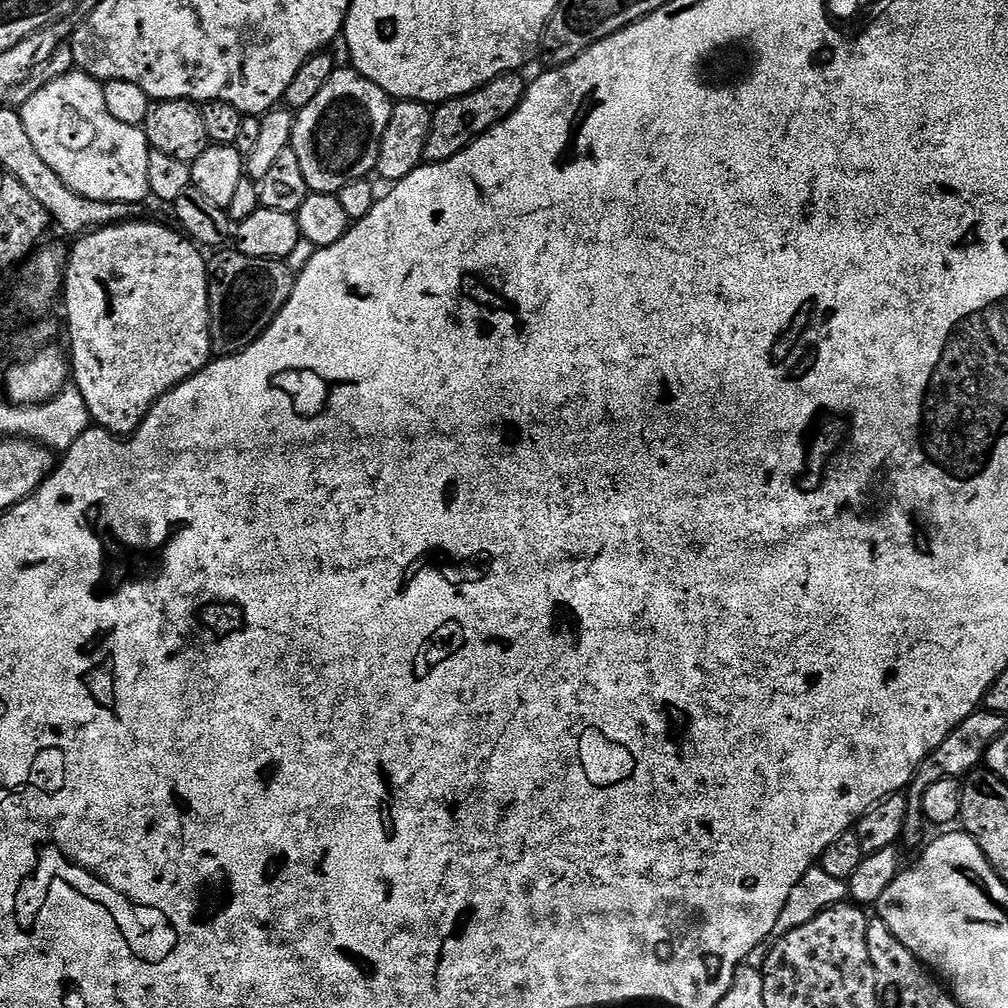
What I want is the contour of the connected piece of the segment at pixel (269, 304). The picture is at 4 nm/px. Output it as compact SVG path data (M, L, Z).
M220 250L208 265L208 329L217 357L233 356L250 347L286 306L296 285L296 276L284 260L250 258L235 250Z

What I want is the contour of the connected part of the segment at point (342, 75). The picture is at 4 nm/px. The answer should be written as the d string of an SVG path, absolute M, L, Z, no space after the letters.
M351 66L337 67L336 73L322 86L318 98L310 102L310 106L299 109L295 113L296 121L292 131L291 148L298 154L298 163L302 165L302 175L306 178L309 193L331 192L338 194L350 182L371 177L376 171L378 154L382 146L382 134L386 134L386 126L390 126L390 114L394 101L370 78L366 78Z

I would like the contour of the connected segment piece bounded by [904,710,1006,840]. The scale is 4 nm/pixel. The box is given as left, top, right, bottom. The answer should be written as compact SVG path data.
M978 710L974 714L970 714L970 718L966 718L966 722L962 722L948 735L946 742L942 742L942 746L935 748L935 750L921 762L920 768L916 772L916 777L912 779L912 783L909 784L906 789L908 795L908 821L904 827L904 836L907 837L907 839L918 839L920 831L926 828L925 821L922 819L919 798L922 794L926 794L926 786L930 786L939 780L956 778L961 774L977 771L977 769L985 763L988 747L995 742L1004 731L1006 731L1005 717L999 716L996 712Z

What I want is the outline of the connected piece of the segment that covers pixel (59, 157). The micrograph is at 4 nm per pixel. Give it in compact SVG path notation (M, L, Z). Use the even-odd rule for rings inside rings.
M73 70L67 76L60 76L57 80L49 80L44 83L25 104L19 105L18 111L22 118L22 126L26 126L26 134L30 134L30 142L34 142L34 150L38 150L42 162L46 162L46 166L50 166L50 170L54 170L54 174L58 174L58 178L62 178L62 182L66 182L66 186L70 186L70 190L74 190L74 194L82 194L82 198L90 198L98 202L126 202L137 206L143 205L144 199L146 201L149 199L150 178L146 174L146 166L150 166L148 157L150 149L144 129L143 127L126 126L126 122L118 122L118 118L110 115L110 110L106 110L104 84L101 81L88 76L85 72Z

